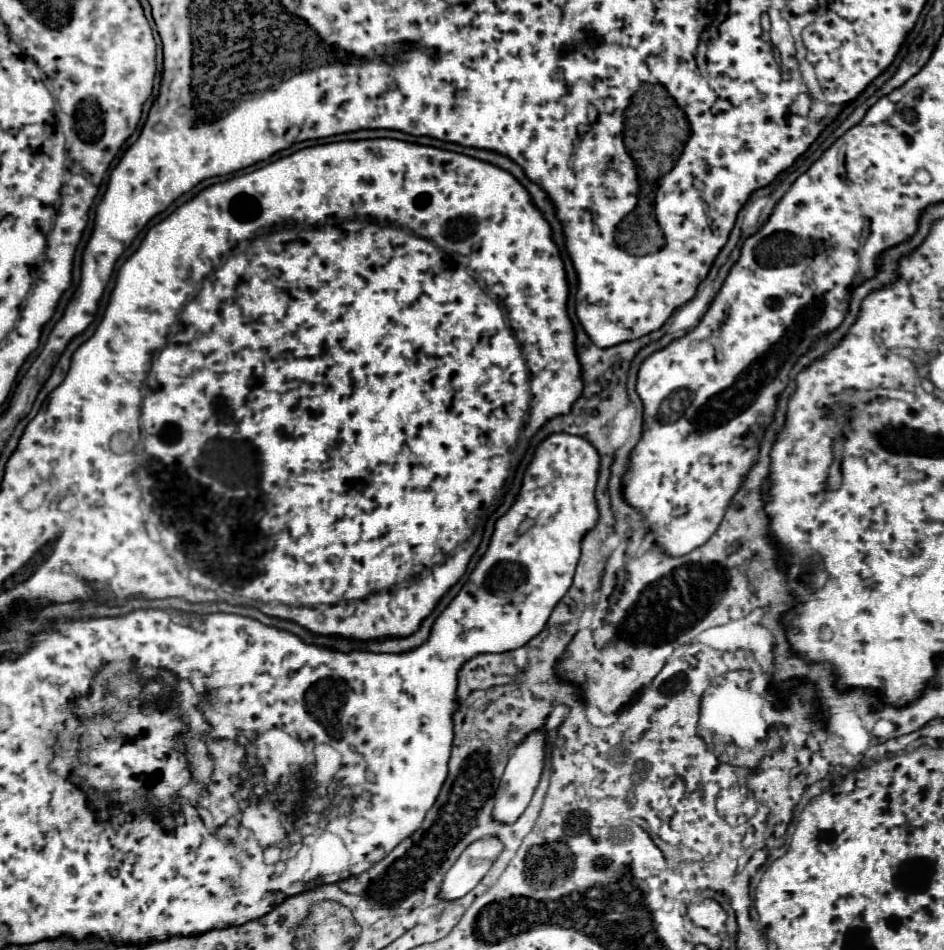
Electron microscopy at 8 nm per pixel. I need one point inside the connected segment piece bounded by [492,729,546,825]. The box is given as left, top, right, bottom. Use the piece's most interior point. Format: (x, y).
(522, 774)

